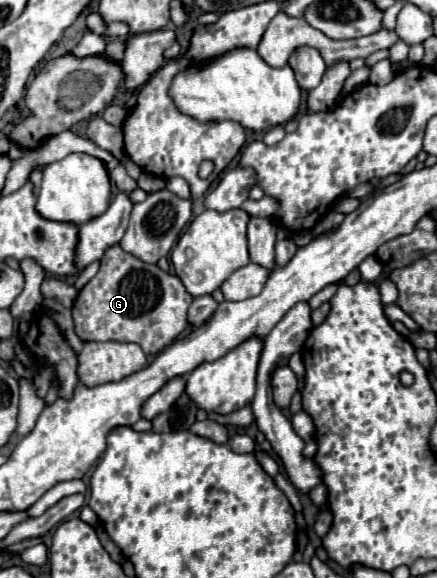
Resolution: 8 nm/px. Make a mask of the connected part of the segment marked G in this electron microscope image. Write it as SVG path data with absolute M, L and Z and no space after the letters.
M116 244L106 250L98 274L78 292L72 316L76 334L84 342L134 342L140 344L148 356L156 356L190 326L188 308L192 300L178 276L160 270L156 264L138 260Z

